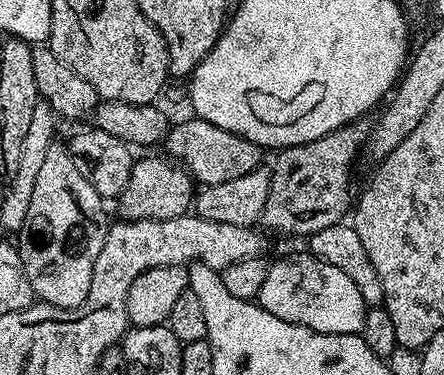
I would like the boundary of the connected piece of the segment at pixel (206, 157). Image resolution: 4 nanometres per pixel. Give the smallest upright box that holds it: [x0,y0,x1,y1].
[163,117,262,187]

